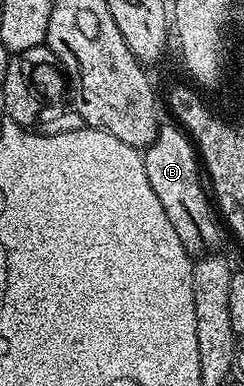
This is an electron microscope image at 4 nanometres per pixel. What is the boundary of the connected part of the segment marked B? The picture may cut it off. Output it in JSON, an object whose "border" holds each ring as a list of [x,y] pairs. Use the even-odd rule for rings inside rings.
{"border":[[[161,125],[156,132],[155,140],[143,151],[142,157],[146,168],[146,176],[150,180],[150,188],[154,188],[154,196],[158,196],[159,202],[162,203],[162,208],[166,208],[166,216],[170,216],[170,224],[174,224],[174,232],[178,232],[186,252],[190,256],[204,256],[209,252],[215,251],[212,249],[220,242],[222,226],[218,221],[213,199],[206,189],[206,182],[202,177],[202,163],[192,139],[179,125],[171,125]]]}

